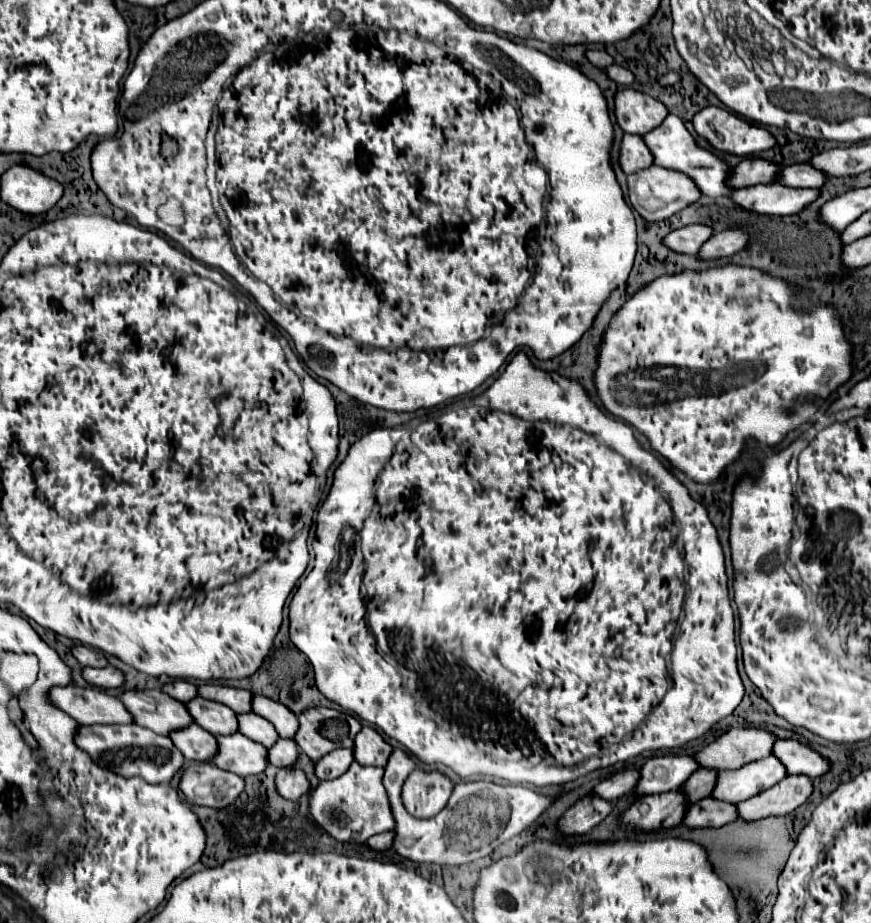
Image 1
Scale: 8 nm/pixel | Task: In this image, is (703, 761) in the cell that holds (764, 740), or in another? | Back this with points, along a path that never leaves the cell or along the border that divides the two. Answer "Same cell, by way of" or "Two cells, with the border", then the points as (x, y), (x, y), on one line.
Same cell, by way of (733, 739)

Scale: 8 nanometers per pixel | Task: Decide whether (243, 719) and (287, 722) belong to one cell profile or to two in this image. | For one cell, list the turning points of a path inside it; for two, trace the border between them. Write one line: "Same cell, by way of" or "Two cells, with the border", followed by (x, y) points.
Two cells, with the border (251, 711), (271, 722), (276, 732), (278, 732), (279, 739)

